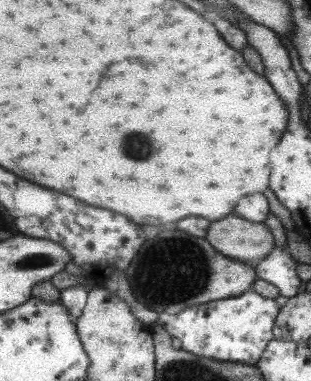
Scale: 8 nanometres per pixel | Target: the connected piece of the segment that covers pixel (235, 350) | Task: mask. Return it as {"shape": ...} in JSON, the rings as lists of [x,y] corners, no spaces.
{"shape":[[[249,288],[235,298],[195,305],[177,314],[160,314],[157,324],[163,326],[173,338],[178,338],[181,349],[187,352],[221,362],[256,365],[269,341],[275,338],[274,328],[280,310],[275,299],[261,296]]]}

